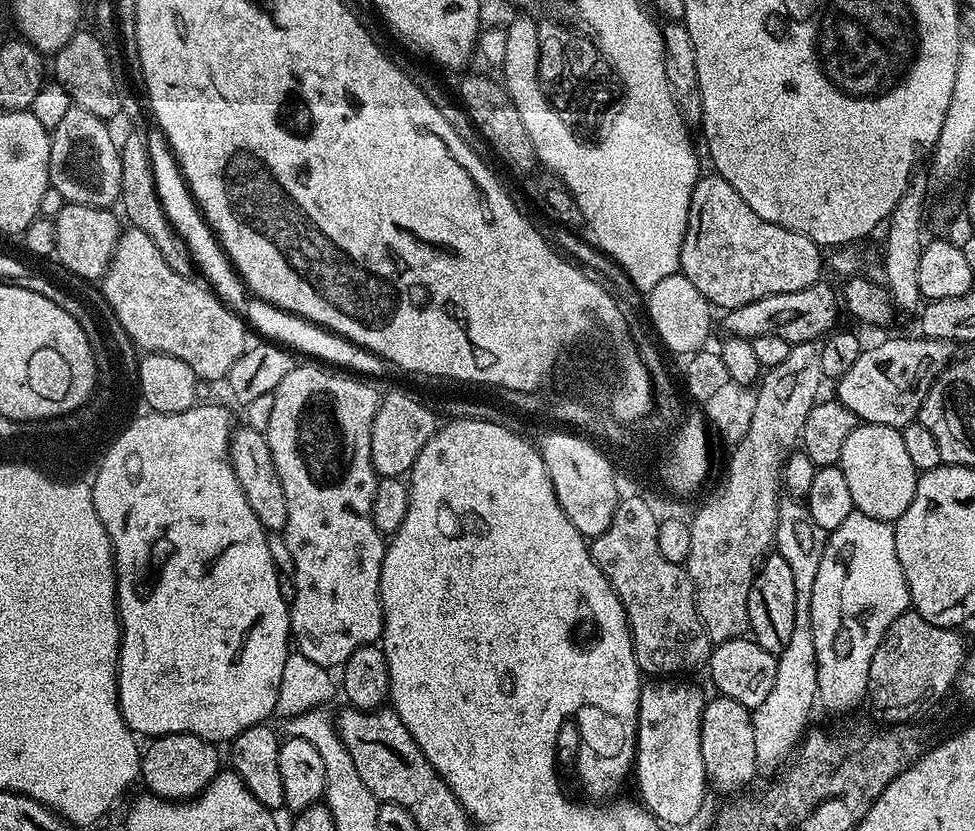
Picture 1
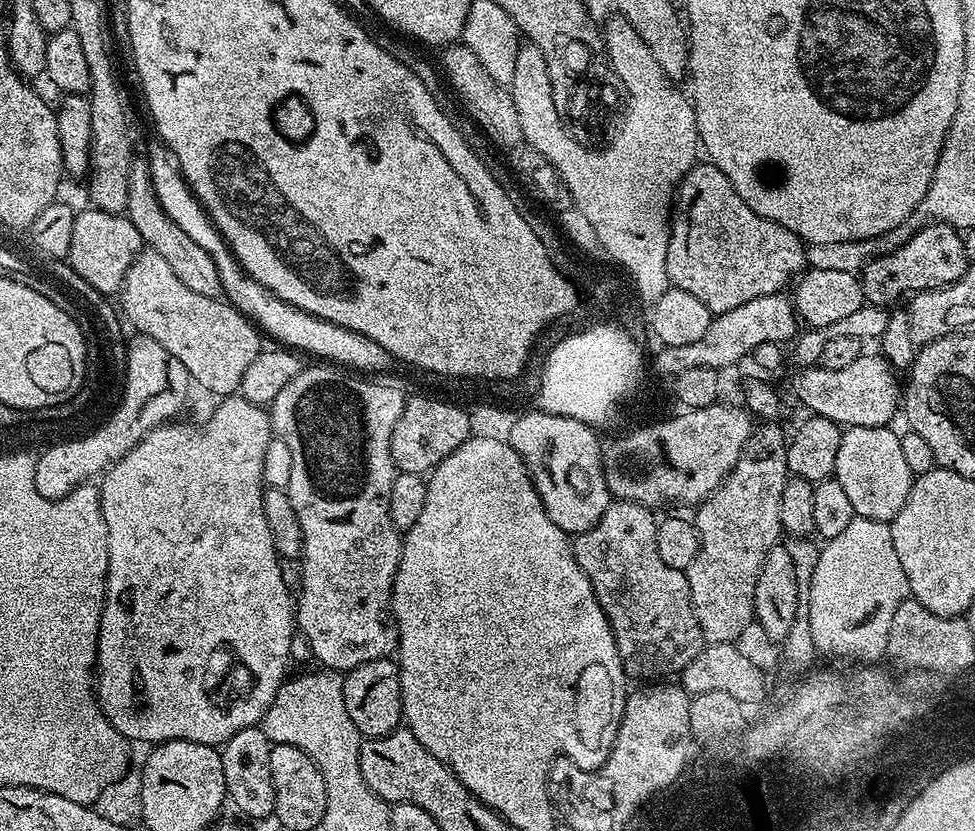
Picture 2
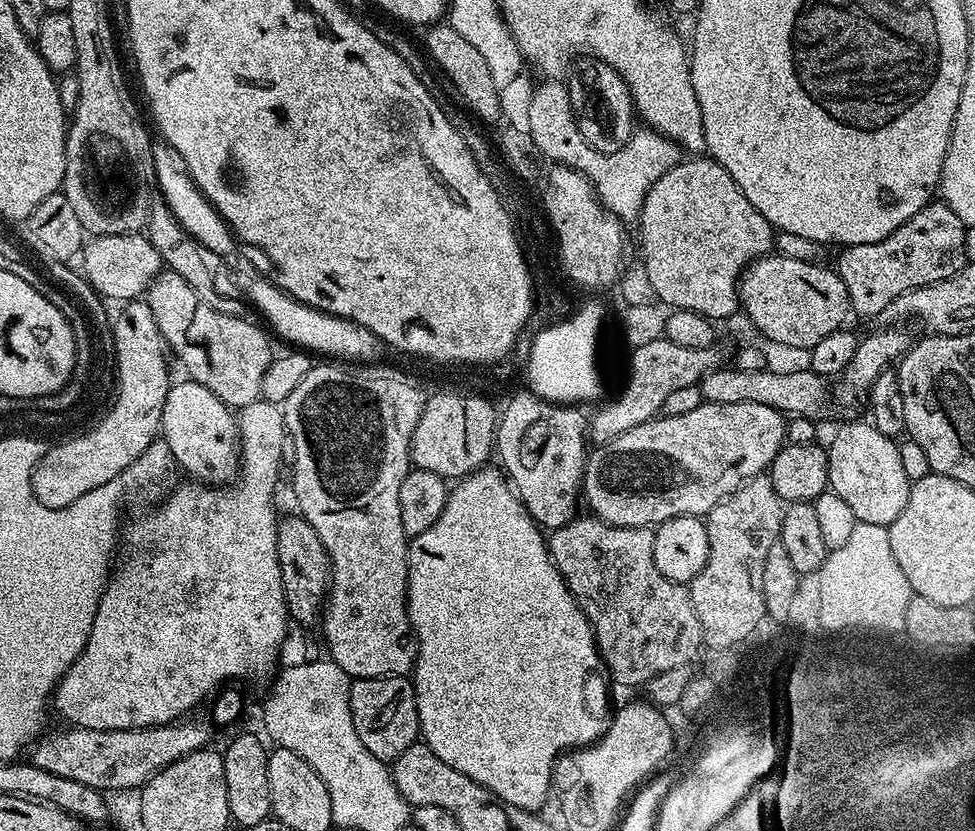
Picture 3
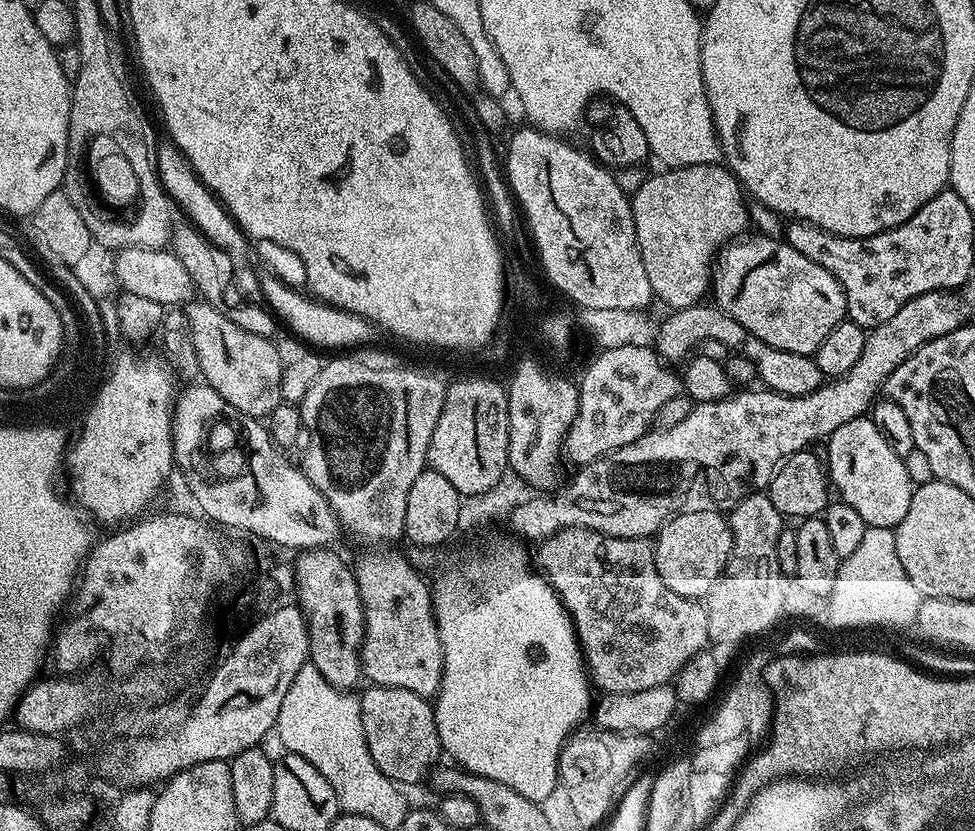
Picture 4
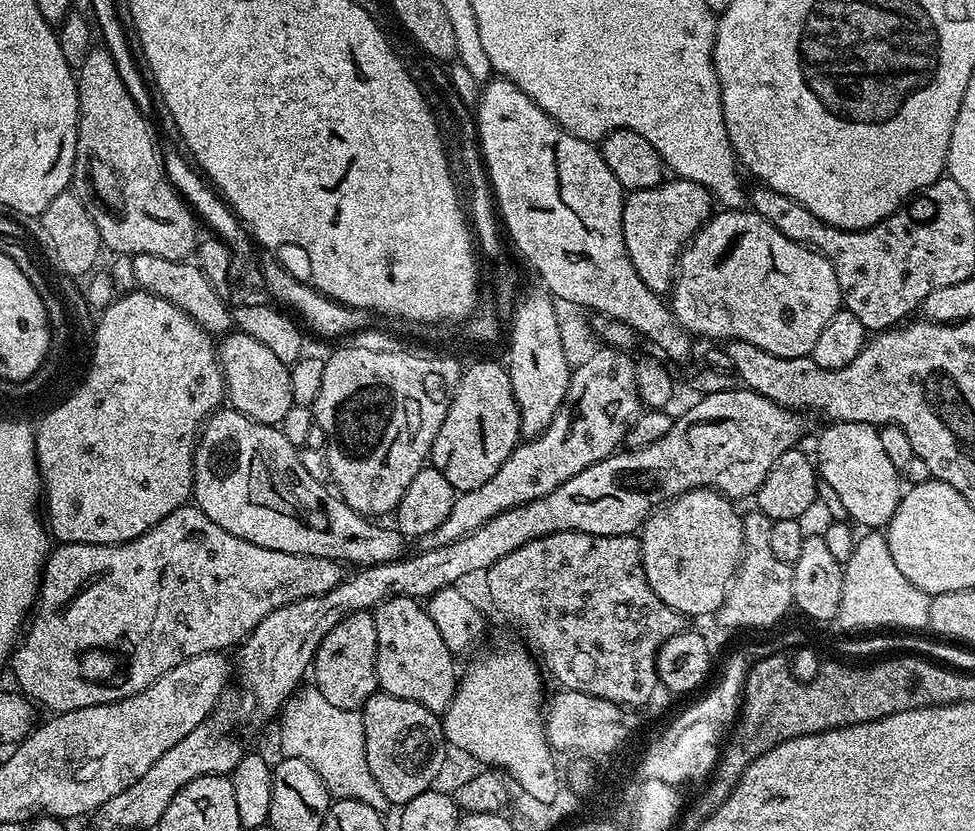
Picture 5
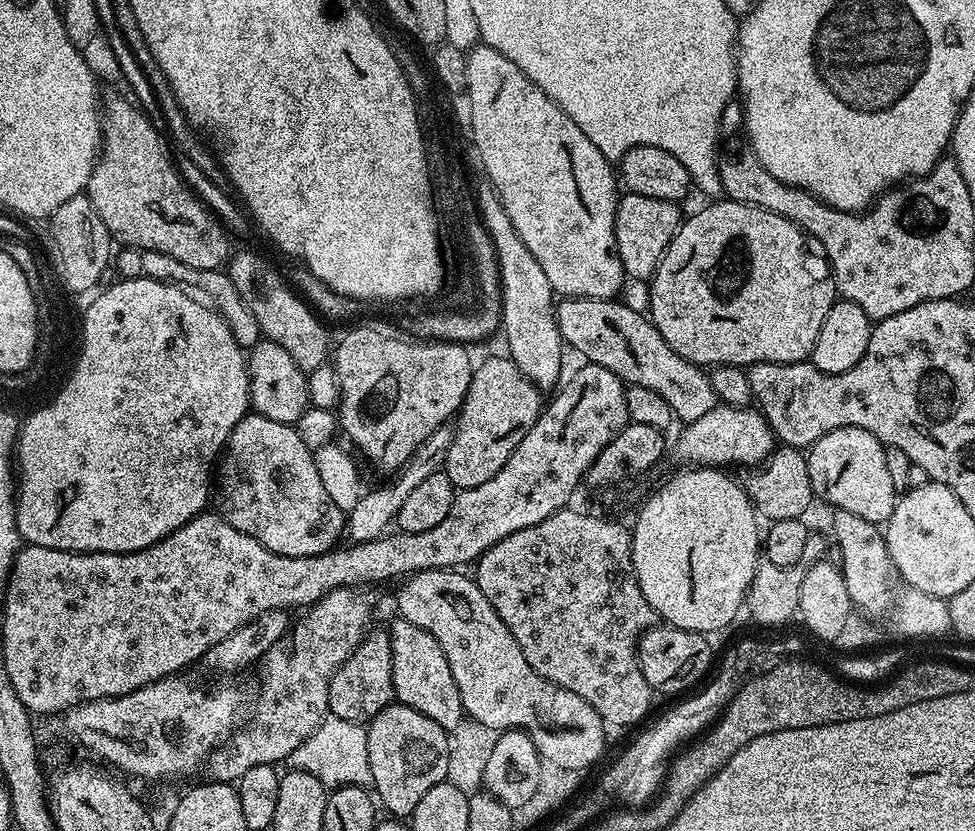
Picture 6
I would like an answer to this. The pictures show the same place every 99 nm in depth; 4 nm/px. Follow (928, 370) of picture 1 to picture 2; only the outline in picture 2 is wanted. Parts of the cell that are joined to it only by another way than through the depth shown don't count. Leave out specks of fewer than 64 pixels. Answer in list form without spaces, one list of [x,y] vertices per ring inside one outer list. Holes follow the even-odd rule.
[[[862,354],[858,362],[842,370],[826,370],[808,366],[792,380],[792,392],[800,404],[805,404],[813,416],[830,418],[848,428],[883,428],[891,425],[902,404],[902,384],[896,381],[897,373],[879,354]]]

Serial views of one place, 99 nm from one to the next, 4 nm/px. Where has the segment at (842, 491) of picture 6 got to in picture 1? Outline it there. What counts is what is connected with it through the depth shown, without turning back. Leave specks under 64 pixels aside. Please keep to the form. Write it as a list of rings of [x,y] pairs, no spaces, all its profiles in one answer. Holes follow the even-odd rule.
[[[857,423],[850,438],[846,438],[846,446],[842,446],[838,467],[846,474],[846,483],[850,485],[853,509],[870,518],[894,522],[914,498],[918,473],[914,462],[910,462],[899,428]]]

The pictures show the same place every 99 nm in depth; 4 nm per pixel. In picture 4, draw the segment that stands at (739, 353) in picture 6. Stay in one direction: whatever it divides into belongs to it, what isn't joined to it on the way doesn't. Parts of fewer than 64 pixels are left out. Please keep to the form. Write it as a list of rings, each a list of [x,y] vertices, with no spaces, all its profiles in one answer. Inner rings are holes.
[[[751,235],[737,238],[717,251],[710,281],[711,295],[716,295],[715,307],[746,326],[754,338],[762,338],[766,346],[812,356],[822,338],[847,317],[842,286],[830,270],[810,262],[806,254],[798,254],[787,240]]]

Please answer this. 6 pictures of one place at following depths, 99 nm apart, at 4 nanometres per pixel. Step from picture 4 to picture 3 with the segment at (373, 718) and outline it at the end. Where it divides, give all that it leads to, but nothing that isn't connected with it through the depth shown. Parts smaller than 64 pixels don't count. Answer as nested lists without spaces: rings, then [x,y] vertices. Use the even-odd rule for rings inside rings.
[[[379,676],[353,679],[348,686],[350,714],[362,746],[385,762],[398,759],[411,744],[421,739],[418,702],[413,681],[408,676]]]

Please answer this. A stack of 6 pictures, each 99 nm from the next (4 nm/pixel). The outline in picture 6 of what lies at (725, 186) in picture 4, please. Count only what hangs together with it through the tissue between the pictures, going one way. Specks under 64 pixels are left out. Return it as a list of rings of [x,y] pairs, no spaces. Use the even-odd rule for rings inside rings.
[[[633,192],[619,197],[616,206],[616,249],[624,267],[625,277],[629,281],[651,281],[660,259],[664,257],[674,234],[680,229],[680,207],[681,205],[674,200],[646,198]]]

